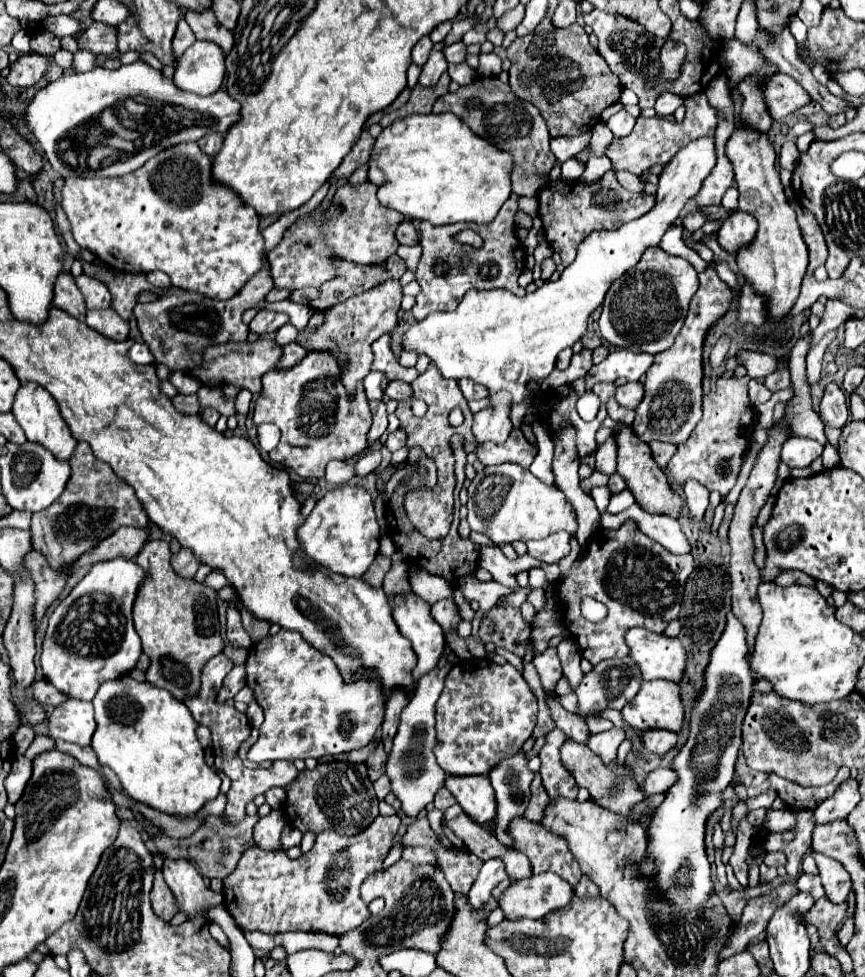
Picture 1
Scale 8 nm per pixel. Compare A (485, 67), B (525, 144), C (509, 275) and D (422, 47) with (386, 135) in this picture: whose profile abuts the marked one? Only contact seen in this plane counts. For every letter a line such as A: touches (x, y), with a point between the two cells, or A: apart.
A: apart
B: touches (482, 138)
C: touches (463, 221)
D: apart

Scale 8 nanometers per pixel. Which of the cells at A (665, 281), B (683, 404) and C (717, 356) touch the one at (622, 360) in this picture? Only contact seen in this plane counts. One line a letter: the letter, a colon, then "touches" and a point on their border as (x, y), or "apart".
A: touches (633, 350)
B: touches (650, 365)
C: apart

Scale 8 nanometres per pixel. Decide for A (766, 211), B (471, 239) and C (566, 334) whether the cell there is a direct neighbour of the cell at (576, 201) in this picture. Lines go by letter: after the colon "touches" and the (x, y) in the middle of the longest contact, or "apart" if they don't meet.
A: apart
B: apart
C: touches (612, 230)

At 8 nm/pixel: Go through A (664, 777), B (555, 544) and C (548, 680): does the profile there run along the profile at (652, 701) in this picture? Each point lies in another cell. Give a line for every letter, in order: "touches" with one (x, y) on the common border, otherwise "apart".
A: apart
B: apart
C: apart

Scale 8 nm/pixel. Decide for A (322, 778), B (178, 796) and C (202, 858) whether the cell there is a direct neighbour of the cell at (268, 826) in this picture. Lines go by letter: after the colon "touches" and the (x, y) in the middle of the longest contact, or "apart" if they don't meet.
A: touches (285, 817)
B: apart
C: touches (252, 832)

